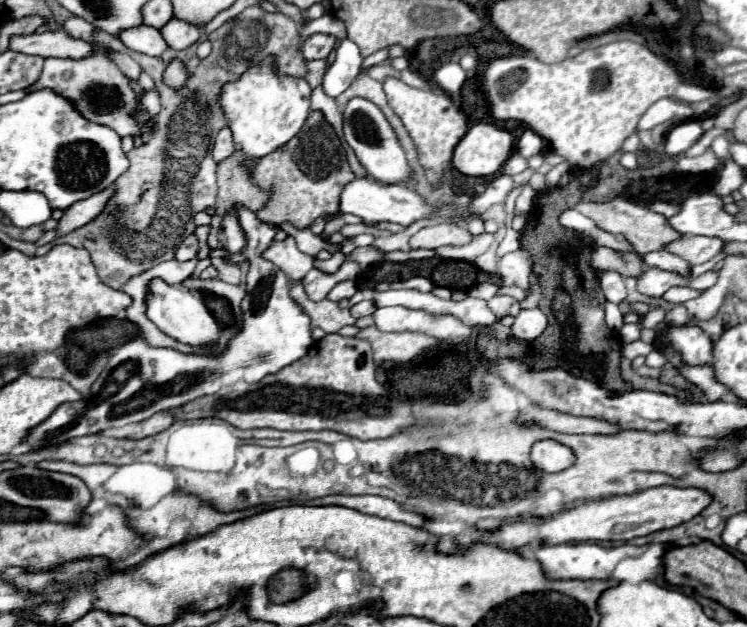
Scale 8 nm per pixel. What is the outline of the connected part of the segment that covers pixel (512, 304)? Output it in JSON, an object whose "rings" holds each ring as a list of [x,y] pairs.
{"rings":[[[497,294],[489,300],[489,308],[495,312],[497,318],[503,318],[507,314],[517,316],[521,312],[521,304],[519,300],[515,300],[513,296],[505,296],[505,294]]]}

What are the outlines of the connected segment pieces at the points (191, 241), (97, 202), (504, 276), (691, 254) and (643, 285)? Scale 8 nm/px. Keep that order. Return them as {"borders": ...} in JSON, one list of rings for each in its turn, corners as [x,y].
{"borders":[[[[191,234],[191,236],[187,236],[187,238],[183,240],[183,244],[177,248],[175,258],[181,260],[181,262],[191,260],[191,258],[197,258],[197,250],[199,250],[199,240],[197,240],[195,234]]],[[[113,188],[97,192],[91,198],[85,198],[81,202],[73,204],[69,210],[65,210],[63,218],[59,220],[57,236],[65,236],[65,234],[73,232],[75,228],[81,228],[89,220],[93,220],[97,216],[97,212],[101,212],[101,208],[105,208],[105,200],[109,200],[109,196],[113,196]]],[[[519,248],[515,252],[509,252],[499,262],[499,276],[503,280],[503,286],[521,286],[523,290],[529,290],[529,274],[531,274],[531,254],[525,248]]],[[[681,236],[673,240],[673,244],[669,242],[665,250],[685,258],[691,266],[695,266],[719,256],[723,252],[723,242],[719,238],[707,238],[707,236]]],[[[647,266],[643,274],[637,278],[637,290],[649,298],[661,298],[667,288],[679,284],[683,284],[681,276],[669,270],[661,270],[657,266]]]]}

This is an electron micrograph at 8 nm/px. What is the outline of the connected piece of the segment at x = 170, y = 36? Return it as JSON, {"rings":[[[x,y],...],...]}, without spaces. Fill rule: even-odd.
{"rings":[[[169,20],[163,28],[159,28],[159,32],[165,38],[165,42],[175,50],[187,48],[189,44],[199,40],[199,28],[193,28],[183,20]]]}

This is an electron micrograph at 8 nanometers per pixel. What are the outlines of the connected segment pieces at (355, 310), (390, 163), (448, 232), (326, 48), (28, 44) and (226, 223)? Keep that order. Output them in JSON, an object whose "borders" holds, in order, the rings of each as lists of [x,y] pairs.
{"borders":[[[[363,300],[363,302],[355,304],[355,306],[351,306],[351,308],[349,308],[349,312],[351,312],[351,316],[353,316],[353,318],[369,316],[369,314],[373,314],[373,312],[375,312],[375,304],[373,304],[371,300]]],[[[353,98],[345,110],[345,140],[347,144],[355,150],[359,162],[365,166],[365,170],[369,172],[369,176],[381,184],[401,184],[407,182],[411,178],[411,166],[407,164],[405,152],[401,148],[401,142],[395,134],[395,130],[391,128],[391,124],[387,122],[385,114],[369,100],[365,98]]],[[[435,224],[435,226],[429,226],[429,228],[423,228],[419,230],[409,246],[411,248],[437,248],[437,246],[463,246],[463,244],[469,244],[473,240],[471,232],[463,226],[457,226],[457,224]]],[[[313,34],[303,42],[305,60],[321,60],[327,58],[335,46],[335,36],[329,34]]],[[[35,32],[27,36],[13,36],[9,40],[9,50],[33,54],[33,56],[57,56],[57,58],[81,58],[87,56],[93,50],[99,50],[97,46],[85,42],[85,40],[73,40],[67,32]]],[[[227,212],[223,218],[223,224],[219,228],[219,242],[221,248],[229,252],[241,252],[245,248],[245,234],[239,226],[239,218],[233,212]]]]}

